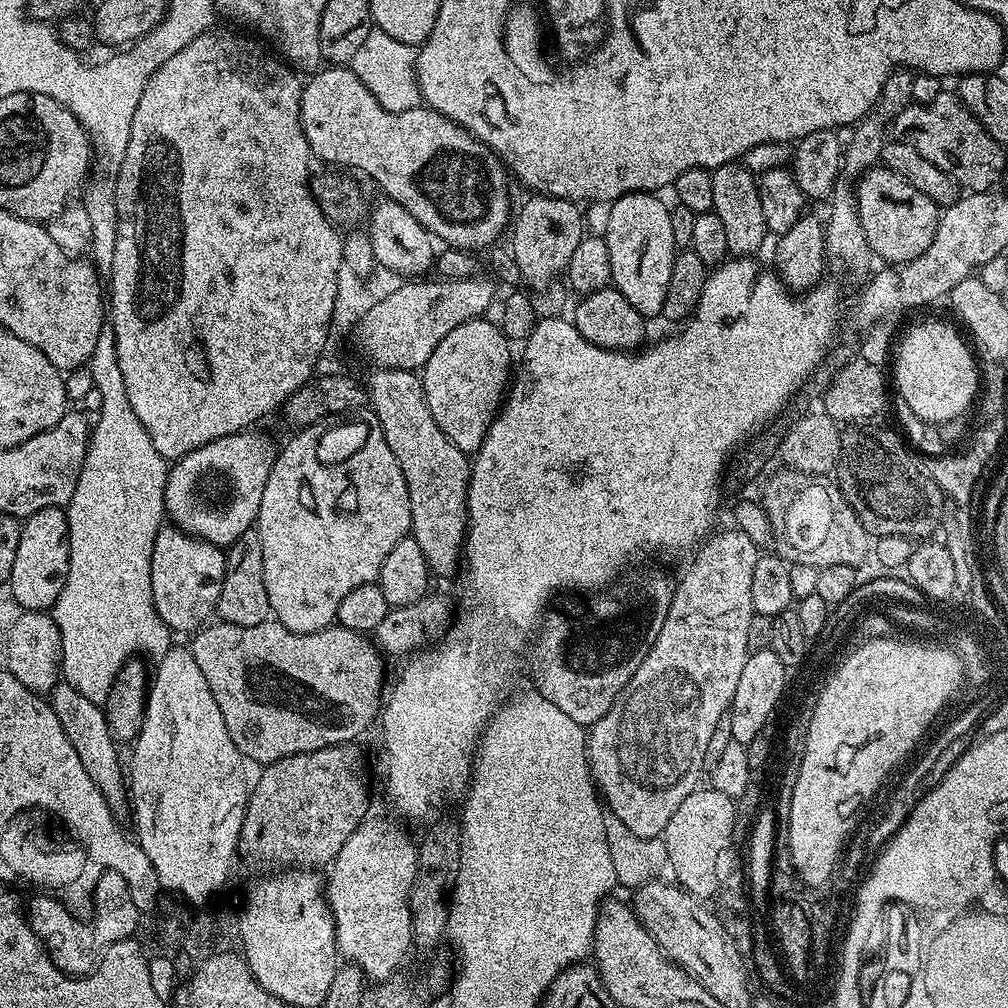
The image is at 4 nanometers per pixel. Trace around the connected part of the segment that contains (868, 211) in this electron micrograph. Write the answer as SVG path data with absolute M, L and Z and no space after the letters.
M883 166L868 169L857 179L854 191L858 206L858 218L862 222L862 232L866 234L869 253L875 259L877 256L878 259L884 260L880 262L885 265L899 266L918 258L918 254L922 254L926 250L926 246L930 246L930 242L934 242L941 209L933 200L926 198L926 194L922 194L922 190L910 186L910 182L906 182L906 178L894 174L894 170Z

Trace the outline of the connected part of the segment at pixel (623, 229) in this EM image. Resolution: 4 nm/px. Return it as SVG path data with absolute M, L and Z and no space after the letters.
M632 192L611 201L608 229L602 232L610 250L612 284L646 318L659 317L666 302L666 286L670 286L670 270L677 254L674 230L670 226L670 208L651 192Z

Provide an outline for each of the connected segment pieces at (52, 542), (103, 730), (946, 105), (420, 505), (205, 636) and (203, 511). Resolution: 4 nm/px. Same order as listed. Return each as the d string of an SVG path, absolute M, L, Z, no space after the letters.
M43 508L23 521L22 542L10 583L14 598L24 608L51 609L62 594L68 573L70 542L68 541L68 513L64 508Z
M59 681L49 693L48 701L51 704L64 732L74 747L79 759L82 762L86 773L88 773L97 788L102 792L107 804L114 812L120 812L128 804L128 784L124 764L122 766L118 756L119 747L109 732L109 724L105 709L97 702L82 694L68 681Z
M941 90L929 104L907 104L891 121L895 139L914 146L926 162L934 162L938 170L946 170L961 189L968 192L991 192L1004 176L1006 149L978 122L974 114L960 100L959 95Z
M377 367L366 379L371 415L382 426L386 446L394 450L410 494L410 535L418 542L429 569L440 576L457 575L468 530L469 457L434 422L426 406L423 379L415 371Z
M269 618L258 626L212 622L199 629L191 640L194 661L206 676L234 745L245 761L267 766L299 752L355 741L371 724L373 727L381 711L385 657L365 633L339 626L329 626L320 632L295 632L282 626L279 620Z
M260 430L235 432L198 450L190 450L169 467L164 510L181 532L217 546L235 542L255 525L262 490L276 461L278 444Z

